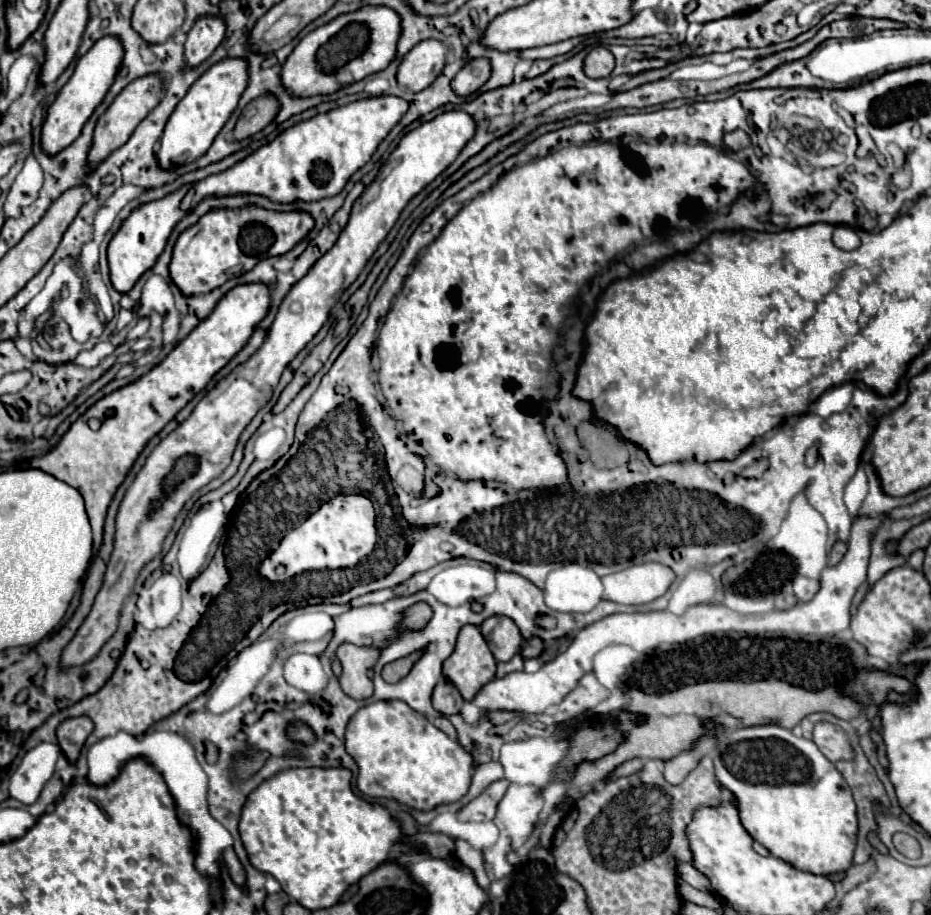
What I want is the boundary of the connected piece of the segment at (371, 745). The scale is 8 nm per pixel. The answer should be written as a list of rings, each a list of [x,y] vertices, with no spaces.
[[[380,700],[362,706],[348,722],[344,744],[358,766],[356,786],[370,798],[394,798],[414,810],[434,810],[468,792],[472,756],[406,702]]]

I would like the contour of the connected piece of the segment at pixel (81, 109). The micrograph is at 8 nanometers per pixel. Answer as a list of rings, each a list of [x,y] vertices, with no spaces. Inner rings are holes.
[[[102,36],[76,64],[72,78],[66,82],[66,86],[58,92],[54,104],[48,108],[46,122],[42,126],[42,148],[46,154],[56,154],[62,148],[70,146],[78,136],[86,120],[92,116],[94,108],[104,100],[106,92],[110,90],[118,68],[124,58],[124,46],[120,38],[116,36]]]

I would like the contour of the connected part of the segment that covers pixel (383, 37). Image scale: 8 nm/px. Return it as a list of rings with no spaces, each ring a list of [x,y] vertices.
[[[362,6],[354,12],[340,14],[300,40],[282,66],[282,84],[294,96],[336,92],[342,86],[354,84],[374,72],[384,70],[396,56],[400,34],[400,16],[388,6]]]

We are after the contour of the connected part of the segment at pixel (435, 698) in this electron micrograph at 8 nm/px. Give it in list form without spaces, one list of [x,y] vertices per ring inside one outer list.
[[[440,680],[434,688],[434,694],[432,694],[432,702],[434,702],[434,708],[442,714],[442,716],[452,716],[452,714],[458,714],[462,710],[462,696],[460,692],[448,682],[448,680]]]

